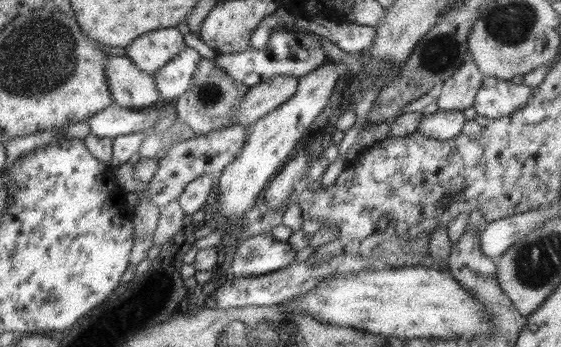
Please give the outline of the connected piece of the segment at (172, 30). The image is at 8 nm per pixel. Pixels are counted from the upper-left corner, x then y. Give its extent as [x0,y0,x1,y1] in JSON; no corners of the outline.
[125,25,185,74]

